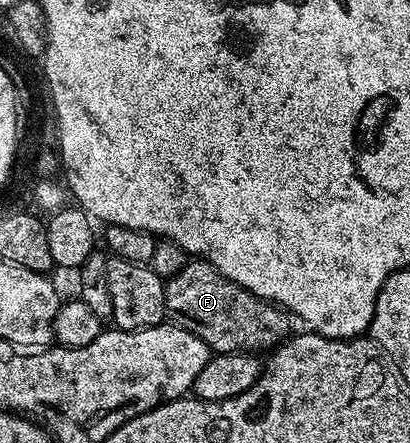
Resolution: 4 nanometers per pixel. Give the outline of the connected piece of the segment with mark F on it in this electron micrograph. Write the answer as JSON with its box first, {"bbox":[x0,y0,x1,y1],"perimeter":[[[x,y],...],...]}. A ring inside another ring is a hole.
{"bbox":[164,260,289,354],"perimeter":[[[189,260],[173,278],[164,283],[164,305],[167,317],[186,332],[194,332],[217,354],[242,354],[271,351],[289,337],[289,315],[275,302],[246,292],[226,276],[219,274],[210,263]]]}

